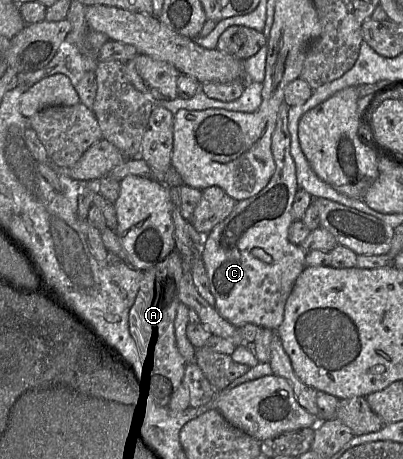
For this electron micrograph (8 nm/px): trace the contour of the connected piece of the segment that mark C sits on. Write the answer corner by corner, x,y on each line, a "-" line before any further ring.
282,99
271,139
276,168
270,181
256,195
236,203
232,212
208,233
203,250
215,307
236,327
251,323
276,331
284,319
285,304
295,281
306,267
306,252
288,237
289,227
295,221
292,205
299,188
290,153
289,108

